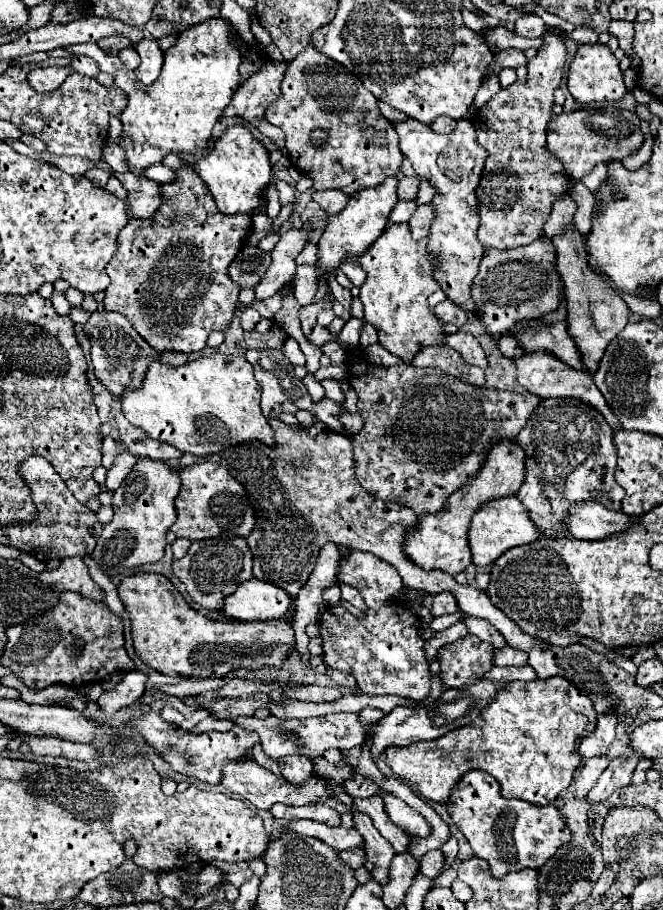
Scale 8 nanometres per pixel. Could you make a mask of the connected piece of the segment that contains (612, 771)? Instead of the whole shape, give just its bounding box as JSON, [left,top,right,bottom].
[588,753,640,803]

